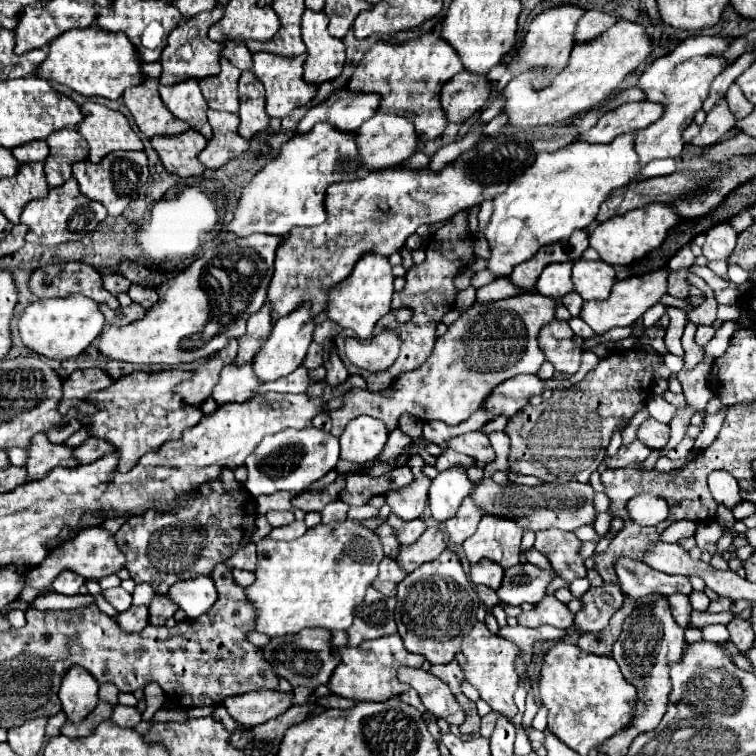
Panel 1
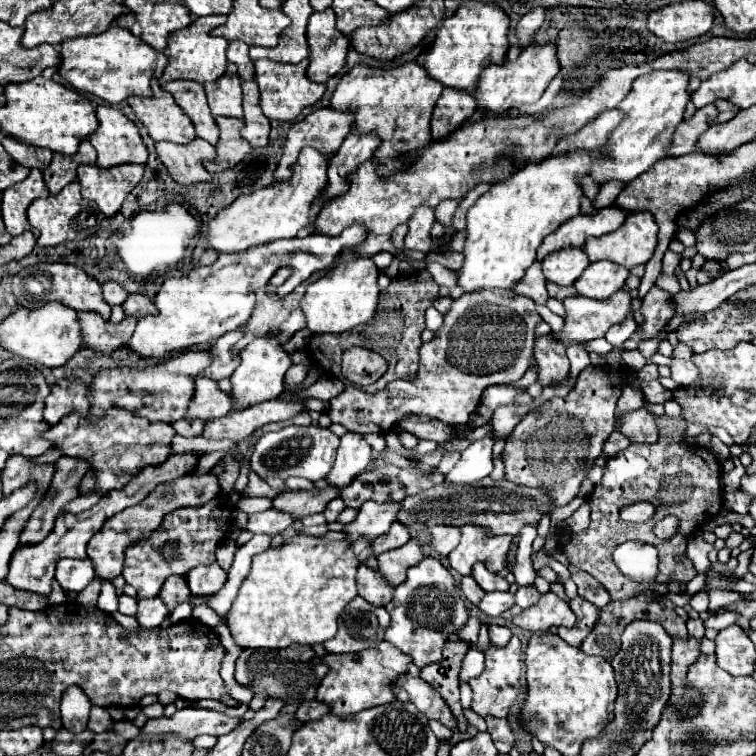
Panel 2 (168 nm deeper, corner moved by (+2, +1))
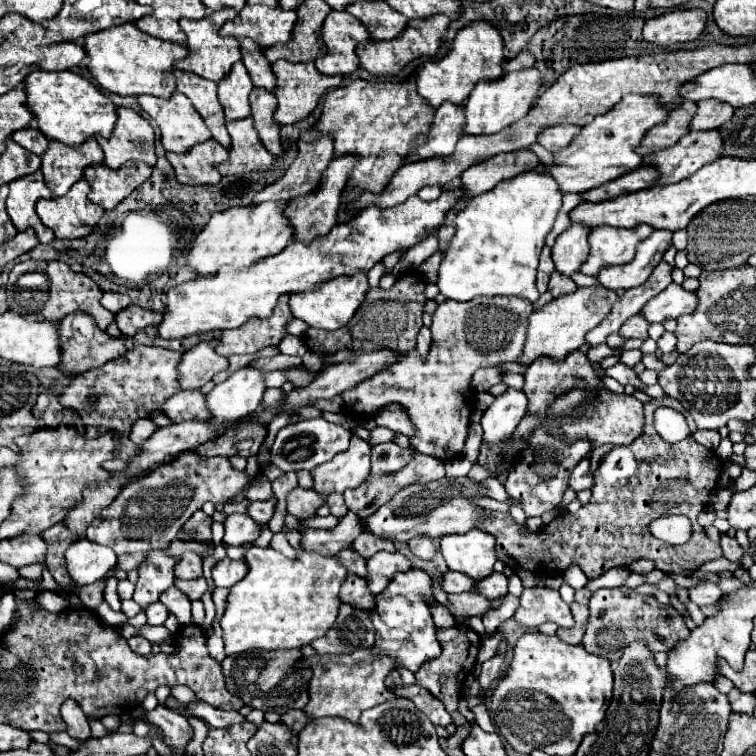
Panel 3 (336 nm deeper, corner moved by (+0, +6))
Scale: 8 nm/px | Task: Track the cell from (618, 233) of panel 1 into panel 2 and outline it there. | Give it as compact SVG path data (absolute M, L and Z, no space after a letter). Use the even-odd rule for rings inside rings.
M628 212L628 218L624 220L624 226L614 230L612 234L604 234L600 238L588 238L584 252L588 254L590 262L596 260L610 260L624 268L634 268L636 264L646 264L656 248L656 236L658 236L658 224L652 214L648 212Z

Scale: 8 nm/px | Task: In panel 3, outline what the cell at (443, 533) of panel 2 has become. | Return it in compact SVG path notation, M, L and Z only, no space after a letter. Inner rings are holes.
M416 537L416 539L408 541L408 547L416 557L430 561L434 557L434 553L438 551L438 541L430 539L430 537Z

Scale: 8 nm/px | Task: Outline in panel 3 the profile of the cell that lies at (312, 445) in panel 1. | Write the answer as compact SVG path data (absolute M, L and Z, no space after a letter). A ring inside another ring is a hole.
M322 417L290 423L276 435L276 441L272 445L272 463L278 465L282 471L300 471L300 469L312 471L316 465L326 463L334 459L338 453L342 453L348 447L350 437L352 433L348 429L336 423L328 423Z

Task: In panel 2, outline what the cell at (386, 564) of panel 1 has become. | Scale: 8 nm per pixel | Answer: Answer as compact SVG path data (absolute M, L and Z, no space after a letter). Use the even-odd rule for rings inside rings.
M360 566L358 568L358 594L362 598L366 598L368 602L372 602L374 606L386 606L392 600L392 586L388 586L388 582L384 582L384 578L380 578L378 570L370 568L370 566Z

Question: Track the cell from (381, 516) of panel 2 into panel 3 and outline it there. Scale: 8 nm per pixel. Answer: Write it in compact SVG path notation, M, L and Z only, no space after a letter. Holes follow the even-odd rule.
M348 513L334 529L308 529L300 539L304 551L316 551L322 555L334 555L340 549L350 547L350 543L362 533L360 519Z

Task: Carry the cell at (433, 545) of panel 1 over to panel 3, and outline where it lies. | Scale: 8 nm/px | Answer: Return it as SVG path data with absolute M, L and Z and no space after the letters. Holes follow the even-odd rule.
M378 551L374 557L370 557L366 561L366 569L368 569L368 575L366 575L368 589L370 589L370 593L378 595L378 593L382 593L382 589L386 589L386 585L394 577L394 573L410 569L410 561L398 551L394 551L394 553Z

